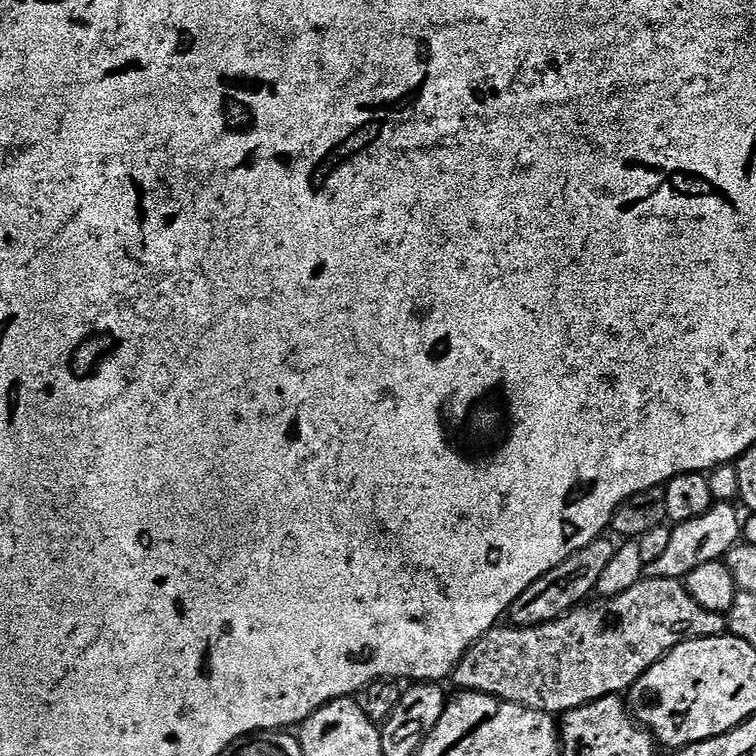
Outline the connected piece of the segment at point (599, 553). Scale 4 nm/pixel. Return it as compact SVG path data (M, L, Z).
M601 538L566 558L566 562L562 562L554 570L535 580L522 594L518 594L506 613L507 623L518 628L529 628L532 624L556 620L572 609L581 607L587 601L584 599L595 593L598 577L602 575L602 570L606 570L610 558L614 558L616 549L615 543L611 544L608 538Z

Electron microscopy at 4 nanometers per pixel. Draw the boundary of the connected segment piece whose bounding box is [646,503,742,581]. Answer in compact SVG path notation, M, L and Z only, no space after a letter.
M713 503L710 510L702 518L694 518L690 522L682 522L672 528L670 543L666 551L655 562L646 565L649 577L657 580L683 581L690 570L704 565L706 562L724 560L728 552L742 540L742 516L736 513L737 505Z

